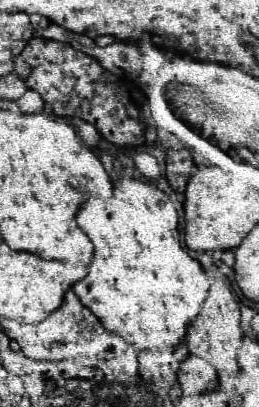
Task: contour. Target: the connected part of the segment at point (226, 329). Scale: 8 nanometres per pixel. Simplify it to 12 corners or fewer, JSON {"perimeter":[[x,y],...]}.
{"perimeter":[[215,279],[183,343],[233,371],[243,331],[225,281]]}

